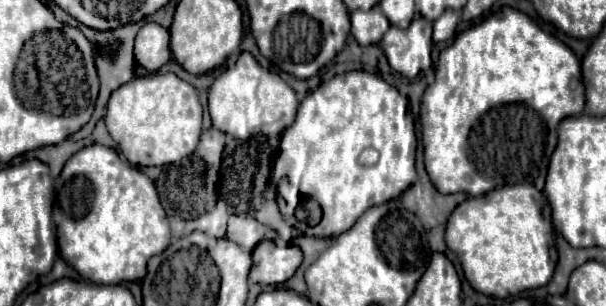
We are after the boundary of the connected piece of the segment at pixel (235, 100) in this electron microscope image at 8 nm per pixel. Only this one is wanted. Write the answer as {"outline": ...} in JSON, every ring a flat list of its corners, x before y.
{"outline":[[241,53,241,57,237,59,235,67,223,71,215,83,209,87,209,113,211,113,211,121,213,121,213,127,235,137,239,142,245,143,247,139,251,139,257,136,257,133,263,133,263,135,281,135,295,119,295,113,297,113,297,97,295,97,295,91,277,75,277,73,271,73,267,69,263,69,255,57,251,53]]}

